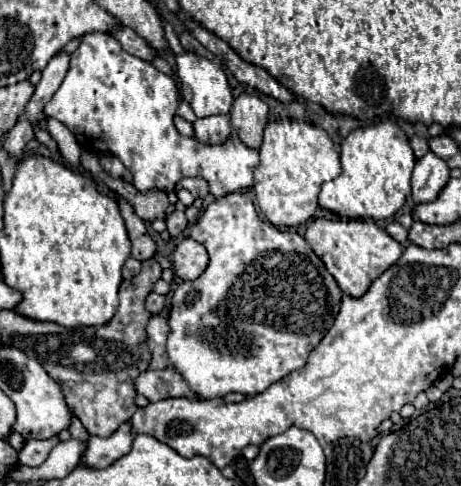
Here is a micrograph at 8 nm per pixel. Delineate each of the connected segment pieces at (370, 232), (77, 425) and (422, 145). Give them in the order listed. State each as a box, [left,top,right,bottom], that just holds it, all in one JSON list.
[[305,219,403,297],[69,419,89,443],[411,137,429,159]]

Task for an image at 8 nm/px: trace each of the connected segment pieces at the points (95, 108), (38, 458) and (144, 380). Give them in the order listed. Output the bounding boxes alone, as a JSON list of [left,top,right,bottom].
[[45,31,259,197],[19,435,59,467],[135,367,193,401]]

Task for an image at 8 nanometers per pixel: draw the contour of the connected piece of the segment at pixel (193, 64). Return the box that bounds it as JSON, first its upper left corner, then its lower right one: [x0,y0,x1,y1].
[175,53,233,117]

